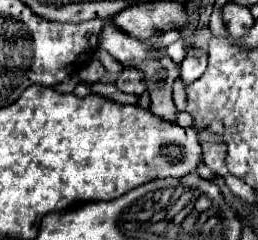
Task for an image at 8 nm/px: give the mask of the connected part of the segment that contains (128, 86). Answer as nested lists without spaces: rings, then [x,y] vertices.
[[[122,70],[116,80],[116,86],[124,94],[140,96],[144,92],[144,80],[142,80],[140,72],[136,72],[136,70]]]

